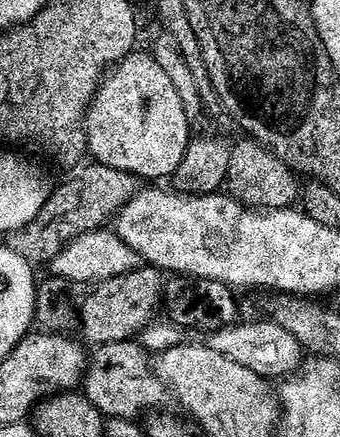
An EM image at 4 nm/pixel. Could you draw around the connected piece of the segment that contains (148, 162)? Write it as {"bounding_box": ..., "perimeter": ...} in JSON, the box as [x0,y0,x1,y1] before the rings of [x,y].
{"bounding_box":[84,51,192,179],"perimeter":[[[135,51],[130,56],[119,61],[109,70],[108,76],[101,82],[100,88],[94,94],[94,100],[84,117],[86,130],[86,149],[94,156],[99,165],[107,165],[121,173],[128,173],[135,179],[142,177],[173,178],[174,172],[180,167],[184,155],[190,146],[192,130],[190,120],[184,111],[184,103],[164,67],[156,63],[146,51]]]}

